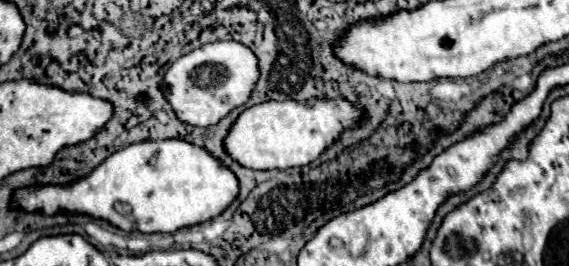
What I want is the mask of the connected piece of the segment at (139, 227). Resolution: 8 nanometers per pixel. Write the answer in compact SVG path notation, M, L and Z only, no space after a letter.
M166 139L132 143L112 153L88 179L72 183L72 187L36 187L36 191L20 191L20 195L16 195L16 207L24 211L42 211L46 215L54 215L62 209L86 213L106 219L124 231L174 233L220 215L238 193L240 183L236 173L208 149L182 139Z

